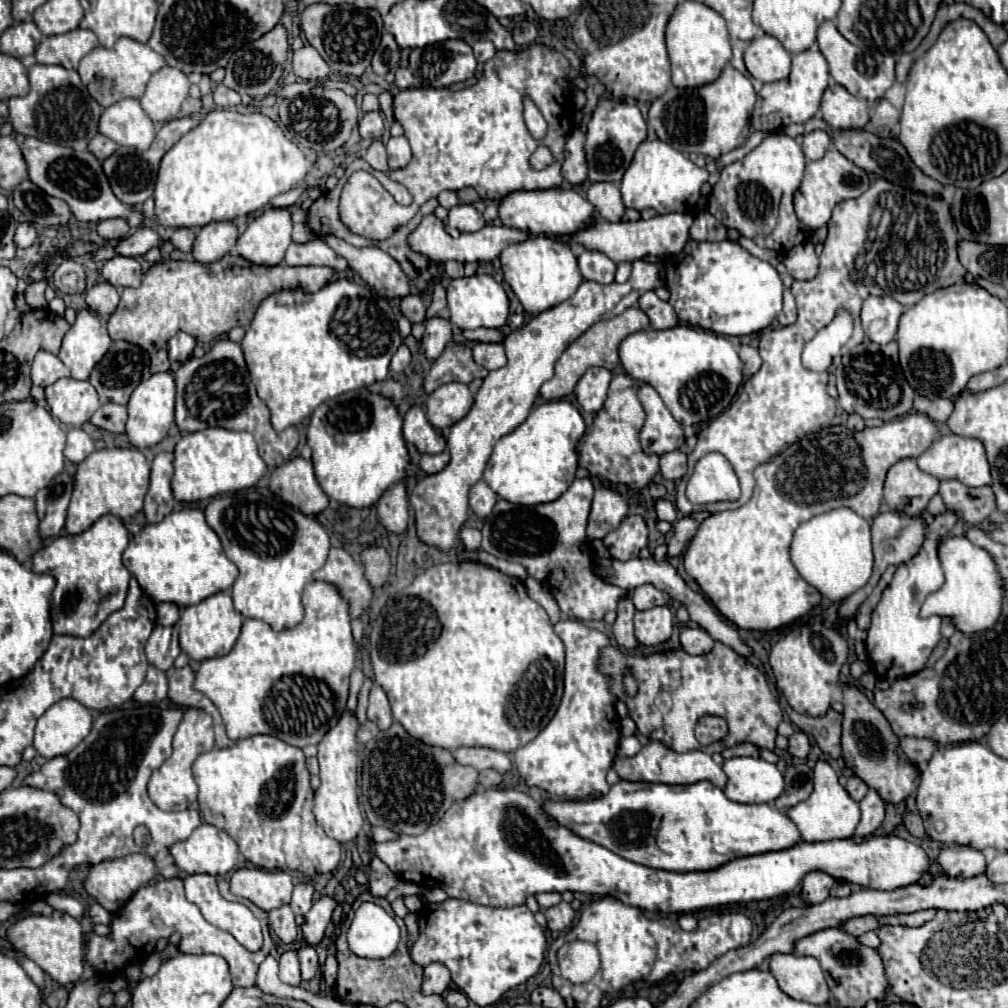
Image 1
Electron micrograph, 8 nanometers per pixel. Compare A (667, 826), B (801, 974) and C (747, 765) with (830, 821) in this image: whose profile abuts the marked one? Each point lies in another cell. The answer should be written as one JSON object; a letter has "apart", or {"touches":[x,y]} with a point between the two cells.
{"A":{"touches":[795,824]},"B":"apart","C":"apart"}

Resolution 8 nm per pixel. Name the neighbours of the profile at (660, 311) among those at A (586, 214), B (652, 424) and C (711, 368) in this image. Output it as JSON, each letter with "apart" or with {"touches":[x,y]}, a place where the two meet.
{"A":"apart","B":"apart","C":{"touches":[663,328]}}

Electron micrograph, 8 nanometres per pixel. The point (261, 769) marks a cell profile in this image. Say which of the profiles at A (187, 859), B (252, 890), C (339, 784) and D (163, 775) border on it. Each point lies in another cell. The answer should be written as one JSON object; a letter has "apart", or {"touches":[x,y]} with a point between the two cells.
{"A":{"touches":[226,833]},"B":{"touches":[271,870]},"C":{"touches":[320,823]},"D":{"touches":[193,775]}}

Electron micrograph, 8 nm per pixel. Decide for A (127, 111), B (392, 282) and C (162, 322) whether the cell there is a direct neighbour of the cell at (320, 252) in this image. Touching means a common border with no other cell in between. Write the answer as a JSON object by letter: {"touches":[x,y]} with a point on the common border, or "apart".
{"A":"apart","B":{"touches":[335,251]},"C":{"touches":[311,265]}}

